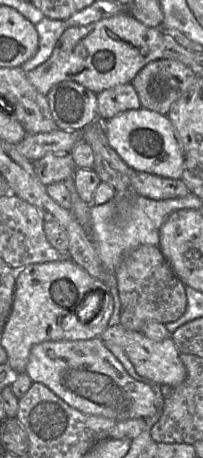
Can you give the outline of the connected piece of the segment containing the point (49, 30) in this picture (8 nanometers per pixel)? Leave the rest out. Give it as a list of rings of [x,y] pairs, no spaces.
[[[43,17],[35,27],[38,34],[38,49],[33,57],[22,64],[22,68],[26,73],[45,62],[51,56],[58,39],[70,28],[69,24],[64,20],[47,17]]]

